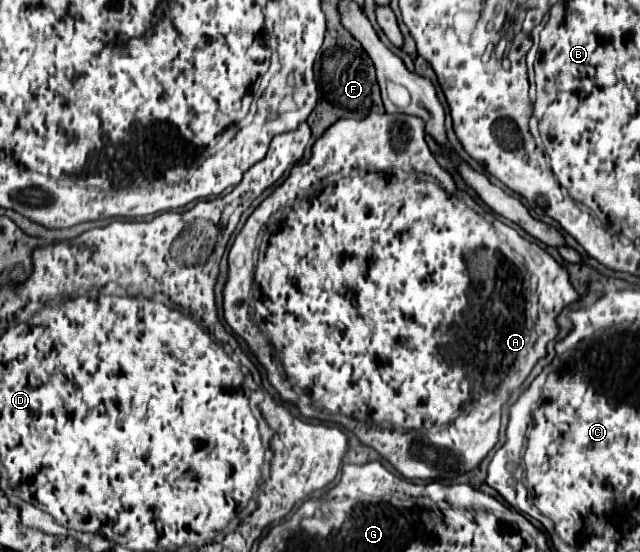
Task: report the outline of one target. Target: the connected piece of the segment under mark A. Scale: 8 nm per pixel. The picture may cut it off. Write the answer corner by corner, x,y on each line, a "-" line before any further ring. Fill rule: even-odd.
369,113
361,121
337,119
313,143
309,161
295,165
289,171
289,177
267,199
263,199
261,205
249,216
229,249
227,261
229,261
229,271
227,271
227,283
223,287
223,319
247,343
247,347
253,351
257,361
265,367
271,387
281,395
283,401
295,403
303,417
321,419
321,421
333,421
335,417
339,417
339,425
343,425
345,429
351,427
363,445
373,447
407,479
449,481
455,479
457,473
463,475
479,467
479,463
499,441
501,407
507,403
511,391
517,389
529,377
535,363
547,355
547,343
555,339
555,335
559,333
559,325
555,325
557,315
567,305
579,301
579,295
569,283
569,273
563,265
559,265
535,242
520,237
513,227
503,223
497,215
493,215
489,209
479,205
475,199
471,199
469,193
457,189
453,177
435,161
435,157
431,155
425,143
423,119
405,113
397,113
397,115
-
253,251
257,255
257,275
253,275
255,271
-
531,279
537,281
537,295
535,295
535,287
529,287
-
537,297
539,297
537,301
539,309
537,309
537,321
533,323
533,313
527,313
527,305
529,305
527,301

